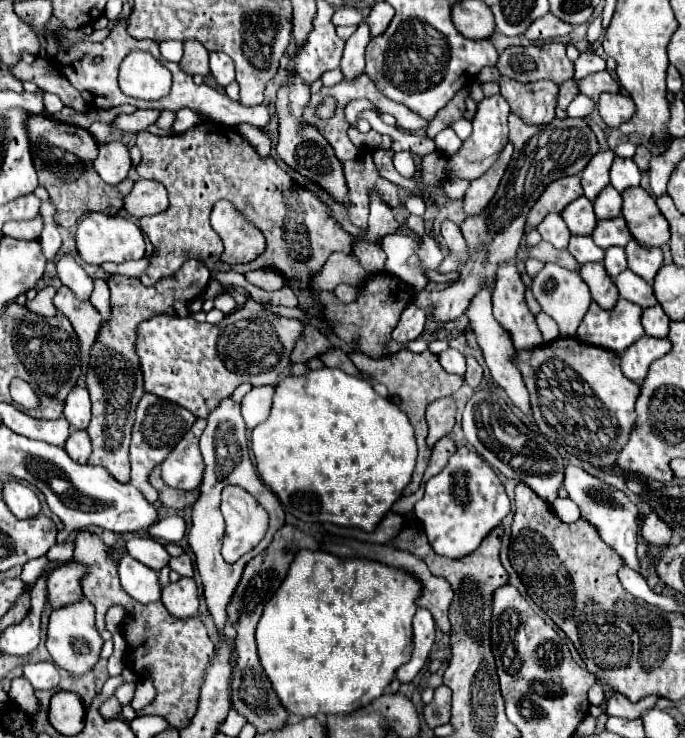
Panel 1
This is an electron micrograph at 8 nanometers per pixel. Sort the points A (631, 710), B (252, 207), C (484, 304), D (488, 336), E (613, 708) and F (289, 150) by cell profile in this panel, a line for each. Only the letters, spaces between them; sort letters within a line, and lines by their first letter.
A E
B
C D
F

